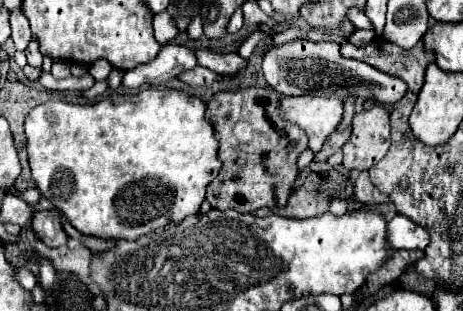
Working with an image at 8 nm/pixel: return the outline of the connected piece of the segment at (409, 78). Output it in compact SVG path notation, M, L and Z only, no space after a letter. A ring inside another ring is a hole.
M375 38L367 46L355 46L347 40L341 44L341 56L367 62L387 74L403 78L409 90L415 94L423 86L425 68L435 62L433 52L425 50L423 44L417 44L411 50L401 50L385 38Z

